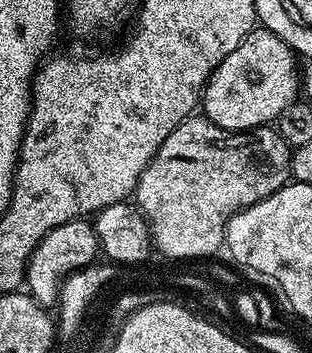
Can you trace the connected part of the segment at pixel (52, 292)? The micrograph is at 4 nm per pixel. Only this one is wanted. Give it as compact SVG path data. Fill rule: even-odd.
M79 218L64 222L64 226L56 226L48 230L48 234L44 234L44 238L30 255L30 263L26 265L25 287L29 295L34 297L34 301L47 310L53 309L59 303L59 288L65 277L89 268L99 256L98 235L89 219Z

